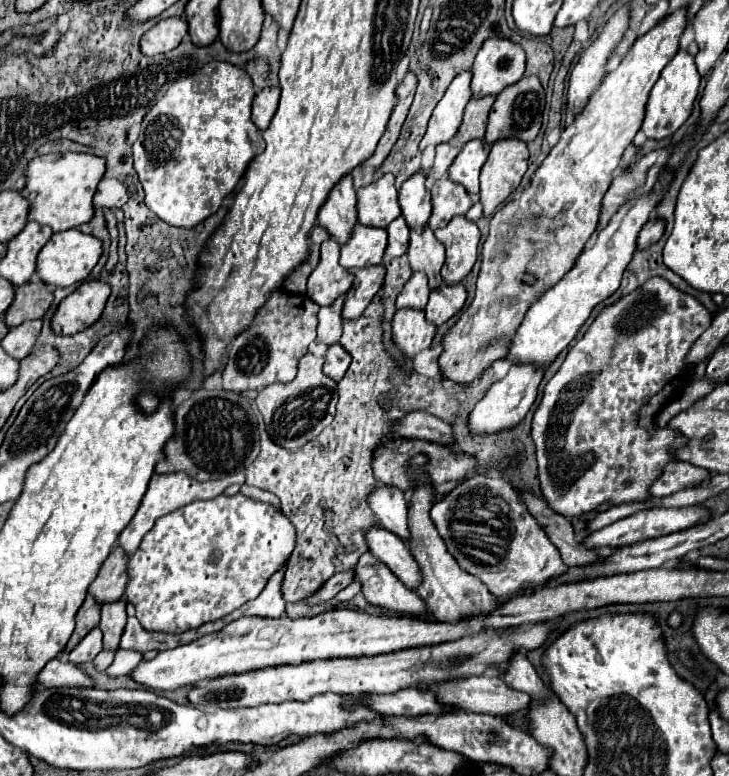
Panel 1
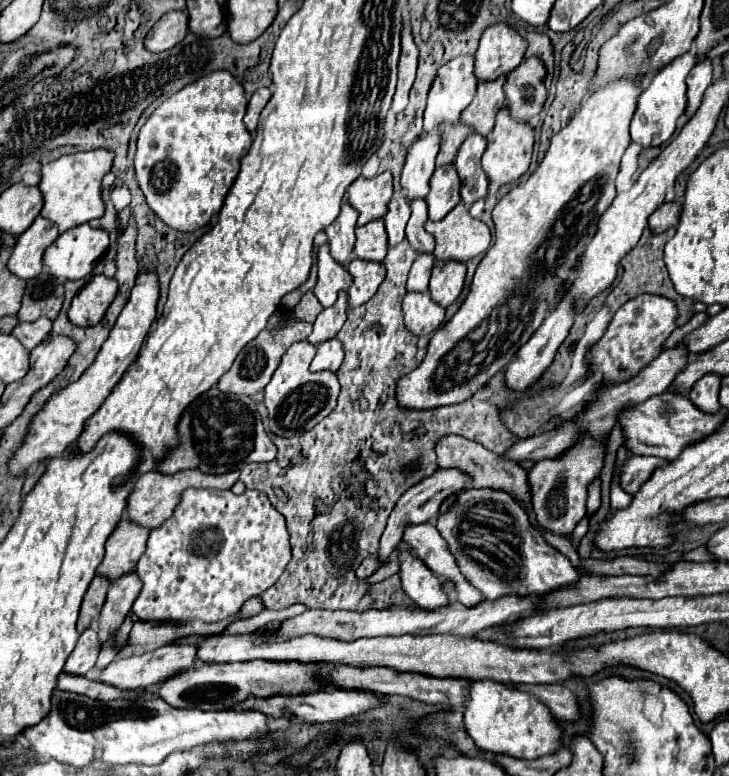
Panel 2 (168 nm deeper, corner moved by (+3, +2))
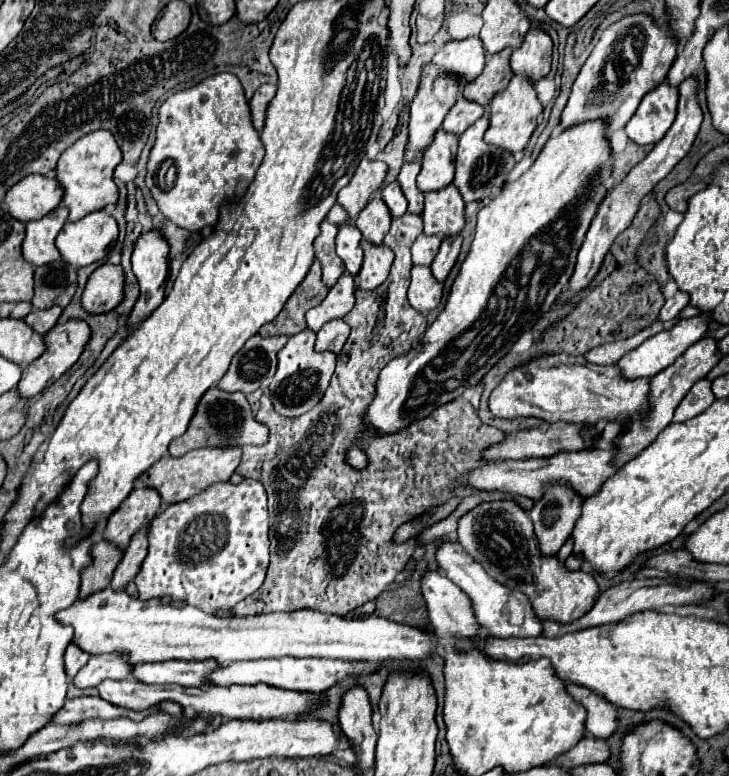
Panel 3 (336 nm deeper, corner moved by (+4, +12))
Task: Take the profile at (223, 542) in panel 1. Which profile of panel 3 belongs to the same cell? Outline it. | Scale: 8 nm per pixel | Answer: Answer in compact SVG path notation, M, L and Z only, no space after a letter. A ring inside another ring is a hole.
M243 479L239 485L213 483L203 495L165 507L149 529L149 553L135 577L139 597L171 597L173 601L185 601L213 615L217 611L233 609L247 595L255 593L265 579L269 567L269 513L265 487L255 479Z

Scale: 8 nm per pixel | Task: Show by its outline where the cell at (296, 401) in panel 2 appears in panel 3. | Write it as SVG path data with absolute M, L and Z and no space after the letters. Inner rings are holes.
M303 329L301 333L289 337L287 345L279 351L279 367L269 385L275 411L285 417L297 417L317 405L329 387L329 379L335 371L335 361L337 359L331 351L315 351L315 333L311 329Z

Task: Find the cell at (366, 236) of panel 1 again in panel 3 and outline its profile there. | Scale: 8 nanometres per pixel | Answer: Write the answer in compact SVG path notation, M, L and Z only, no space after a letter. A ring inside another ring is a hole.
M375 195L359 213L355 225L363 233L363 239L367 239L369 243L383 243L383 237L391 227L391 213L385 201Z

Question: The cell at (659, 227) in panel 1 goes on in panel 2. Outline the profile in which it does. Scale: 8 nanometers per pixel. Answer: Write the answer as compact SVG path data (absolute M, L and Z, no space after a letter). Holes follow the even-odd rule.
M662 203L654 215L650 215L650 229L654 229L656 233L662 233L670 227L674 227L678 223L678 215L680 215L680 205L678 203Z

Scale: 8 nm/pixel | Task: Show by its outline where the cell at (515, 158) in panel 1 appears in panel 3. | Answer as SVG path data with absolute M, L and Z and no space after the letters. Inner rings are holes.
M513 75L511 83L489 101L489 109L491 109L491 125L485 133L485 143L493 143L493 145L499 145L511 153L519 153L519 151L523 151L531 133L535 131L537 117L541 115L543 105L539 103L535 85L529 81L529 77Z

